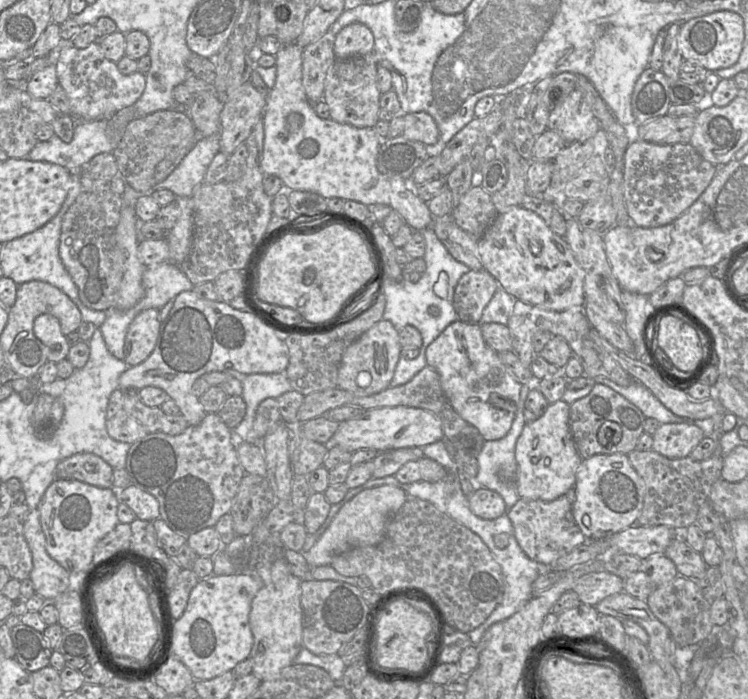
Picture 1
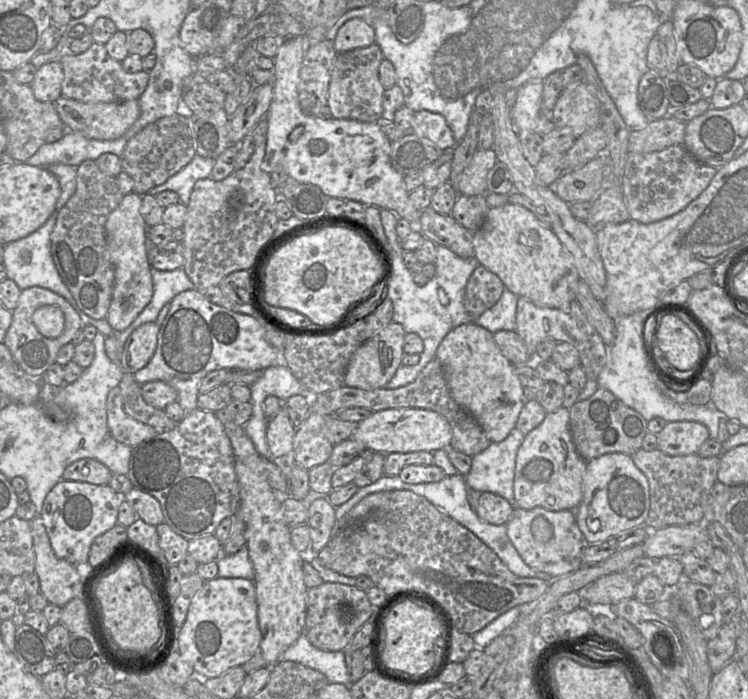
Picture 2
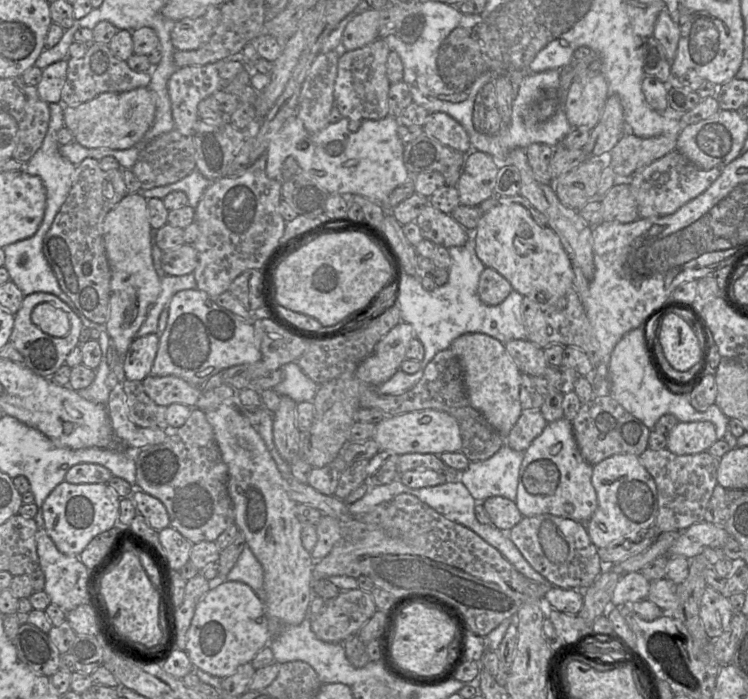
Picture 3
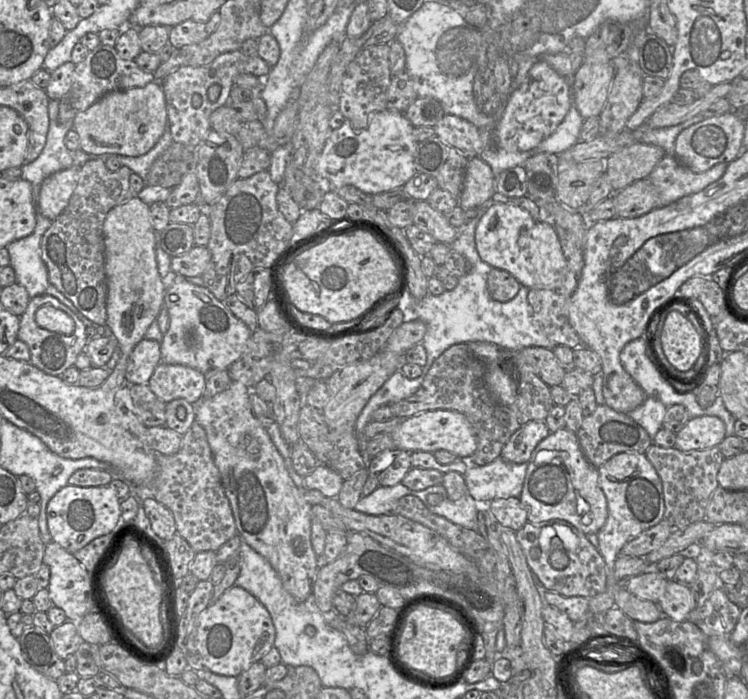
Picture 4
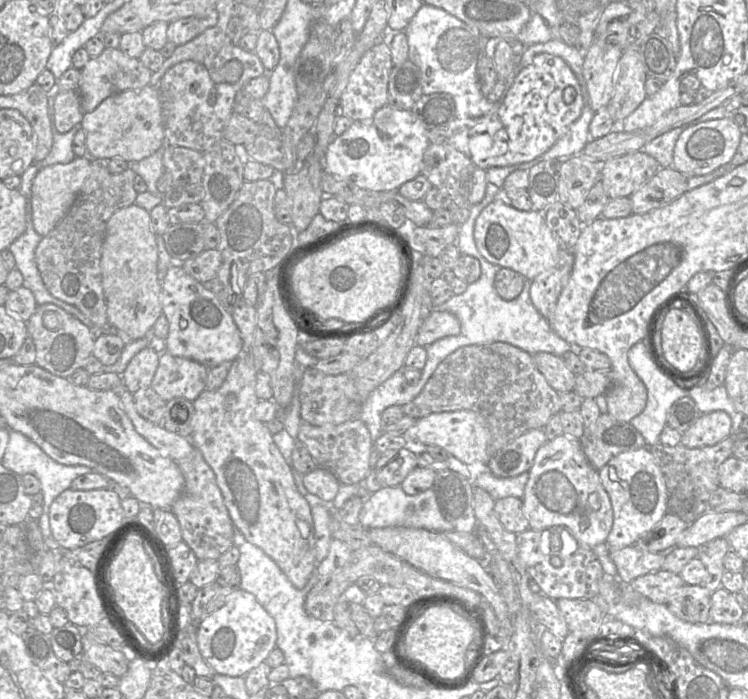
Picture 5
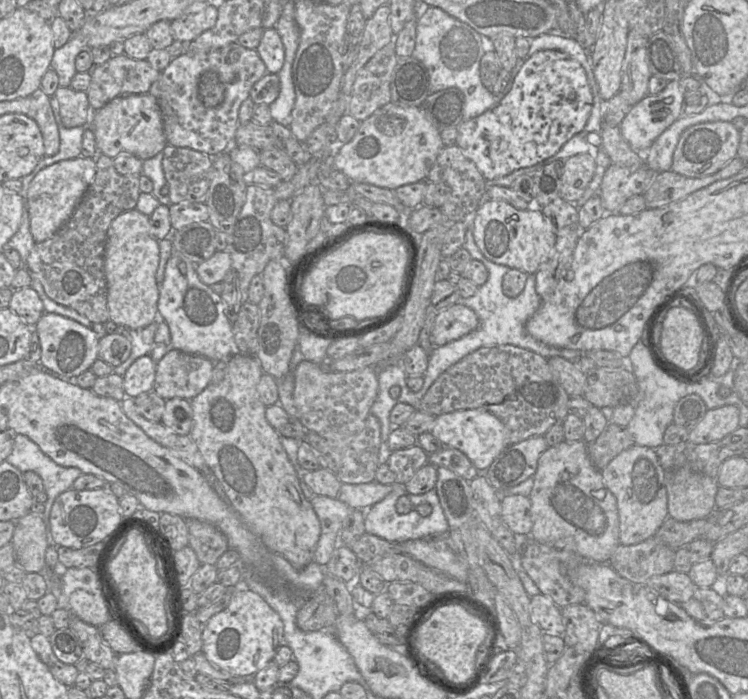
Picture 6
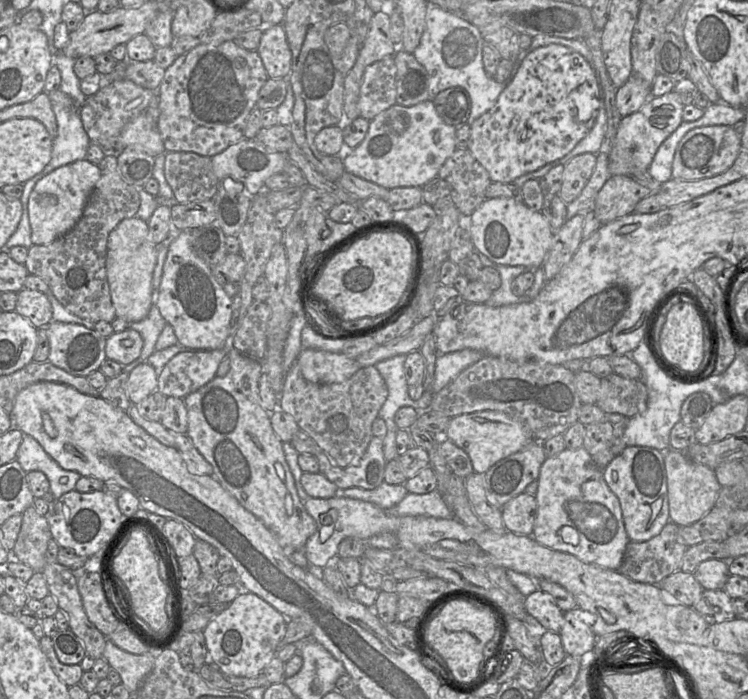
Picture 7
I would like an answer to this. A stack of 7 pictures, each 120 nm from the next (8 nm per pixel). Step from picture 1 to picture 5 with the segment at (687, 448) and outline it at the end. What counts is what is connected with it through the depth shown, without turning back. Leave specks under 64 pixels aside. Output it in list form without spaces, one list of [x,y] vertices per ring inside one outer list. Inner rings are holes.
[[[725,411],[702,414],[682,433],[681,442],[687,448],[713,446],[731,435],[732,421]]]

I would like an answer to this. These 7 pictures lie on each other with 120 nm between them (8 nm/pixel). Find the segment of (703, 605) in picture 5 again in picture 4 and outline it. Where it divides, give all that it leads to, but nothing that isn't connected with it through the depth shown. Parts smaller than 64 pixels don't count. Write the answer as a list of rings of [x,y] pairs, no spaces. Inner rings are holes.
[[[669,579],[665,592],[658,602],[663,616],[674,621],[684,621],[695,609],[696,601],[689,585]]]

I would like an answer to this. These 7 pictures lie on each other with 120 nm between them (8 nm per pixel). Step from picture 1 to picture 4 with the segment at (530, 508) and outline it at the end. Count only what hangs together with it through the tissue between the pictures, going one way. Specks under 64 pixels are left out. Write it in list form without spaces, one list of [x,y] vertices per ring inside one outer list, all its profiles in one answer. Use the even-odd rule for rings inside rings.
[[[548,521],[541,524],[527,522],[516,532],[516,539],[526,558],[531,572],[541,581],[546,591],[554,591],[563,596],[583,596],[592,598],[607,588],[606,564],[587,536],[565,521]],[[558,536],[564,550],[550,553],[551,541]]]

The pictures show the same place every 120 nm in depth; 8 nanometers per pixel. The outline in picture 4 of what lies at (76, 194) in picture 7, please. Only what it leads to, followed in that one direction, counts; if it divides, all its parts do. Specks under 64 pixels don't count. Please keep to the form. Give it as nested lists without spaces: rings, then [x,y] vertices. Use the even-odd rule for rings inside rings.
[[[81,165],[58,171],[43,181],[39,195],[39,210],[43,216],[55,220],[67,207],[77,186]]]

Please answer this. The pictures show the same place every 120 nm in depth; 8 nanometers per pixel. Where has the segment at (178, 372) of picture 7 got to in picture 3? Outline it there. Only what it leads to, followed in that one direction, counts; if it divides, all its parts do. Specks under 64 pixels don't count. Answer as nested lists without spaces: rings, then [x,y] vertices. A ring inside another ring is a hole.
[[[151,376],[143,381],[146,394],[160,406],[168,407],[178,403],[195,408],[202,393],[201,388],[190,385],[176,376]]]

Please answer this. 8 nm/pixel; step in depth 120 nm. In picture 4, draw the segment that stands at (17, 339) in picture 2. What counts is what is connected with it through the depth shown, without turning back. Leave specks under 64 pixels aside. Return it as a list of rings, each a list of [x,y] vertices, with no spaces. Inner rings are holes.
[[[41,295],[30,299],[26,311],[20,316],[17,339],[28,345],[31,353],[30,363],[52,376],[60,376],[66,369],[74,366],[78,355],[85,350],[89,341],[84,323],[66,305],[50,295]],[[42,305],[53,305],[68,314],[75,323],[73,334],[58,334],[40,327],[36,322],[36,312]]]

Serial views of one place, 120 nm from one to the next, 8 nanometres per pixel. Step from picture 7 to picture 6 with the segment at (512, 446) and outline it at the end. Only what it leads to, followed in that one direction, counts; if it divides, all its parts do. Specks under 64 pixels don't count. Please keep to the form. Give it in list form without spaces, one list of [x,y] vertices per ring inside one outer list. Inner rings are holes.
[[[459,410],[437,416],[429,433],[444,446],[465,454],[479,473],[487,472],[493,461],[509,445],[507,429],[497,417],[486,410]]]

